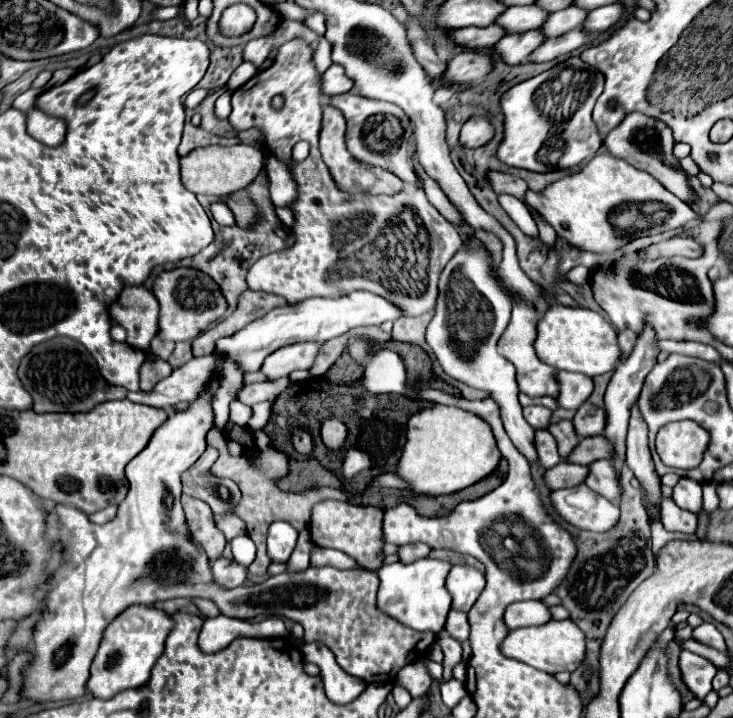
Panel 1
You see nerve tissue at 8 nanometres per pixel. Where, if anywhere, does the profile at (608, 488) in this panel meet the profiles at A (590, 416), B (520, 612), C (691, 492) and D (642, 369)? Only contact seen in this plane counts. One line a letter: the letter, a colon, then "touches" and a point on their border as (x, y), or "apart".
A: apart
B: apart
C: apart
D: touches (614, 467)

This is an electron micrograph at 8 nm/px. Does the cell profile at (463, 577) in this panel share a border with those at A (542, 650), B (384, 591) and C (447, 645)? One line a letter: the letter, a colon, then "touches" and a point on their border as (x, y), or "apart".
A: apart
B: touches (447, 587)
C: apart

